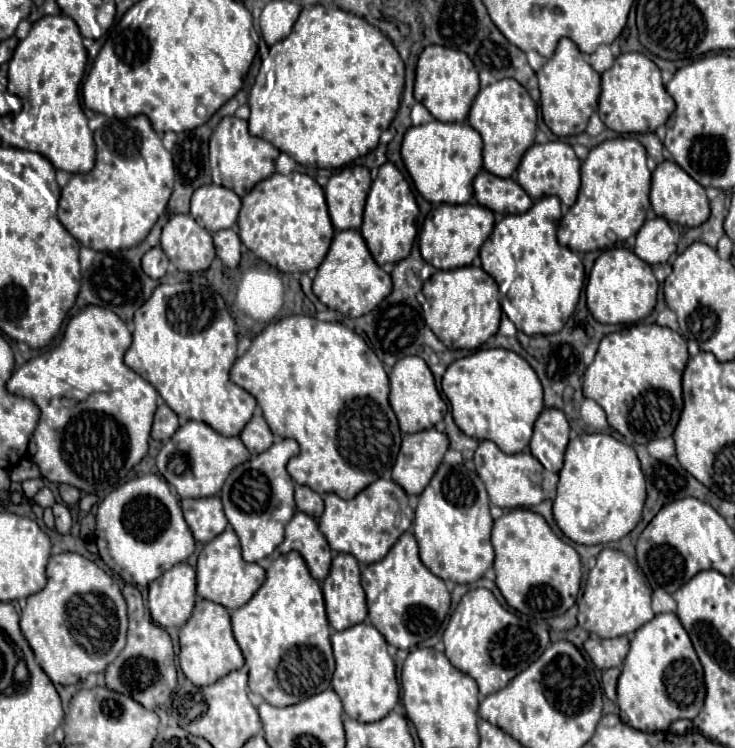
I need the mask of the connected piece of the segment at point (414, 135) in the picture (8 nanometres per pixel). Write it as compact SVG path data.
M431 120L429 124L423 124L423 126L411 126L405 132L403 146L401 146L401 156L403 156L407 172L413 178L413 184L415 184L417 192L425 200L429 200L433 204L467 204L473 196L473 178L479 174L479 170L483 166L481 148L483 148L483 140L481 140L479 132L473 130L469 124L465 124L465 122L447 124L447 122Z

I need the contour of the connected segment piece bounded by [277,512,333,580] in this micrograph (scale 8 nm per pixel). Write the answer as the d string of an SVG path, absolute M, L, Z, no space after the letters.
M295 512L295 516L289 520L285 528L285 540L277 550L281 554L297 550L305 558L311 576L317 580L323 580L329 574L333 560L331 548L325 536L321 534L317 522L303 512Z

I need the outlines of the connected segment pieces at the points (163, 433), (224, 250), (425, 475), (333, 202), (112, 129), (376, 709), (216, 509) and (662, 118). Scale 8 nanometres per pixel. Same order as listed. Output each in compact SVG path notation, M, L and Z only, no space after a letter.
M161 404L157 408L157 414L155 414L151 438L159 440L159 442L165 442L165 440L169 440L169 436L173 436L177 426L179 426L177 424L177 414L167 404Z
M233 228L213 234L216 255L227 268L237 268L241 260L241 240Z
M435 428L407 434L401 442L393 466L393 480L411 496L419 496L439 468L443 454L449 448L449 438Z
M347 166L329 178L325 198L335 230L359 230L369 188L371 174L365 166Z
M135 116L129 120L109 118L99 130L95 130L95 146L97 146L95 168L89 174L75 174L69 180L69 184L61 190L59 220L81 246L91 250L111 252L139 246L155 226L157 218L167 208L175 180L173 156L169 150L165 150L161 138L151 128L145 116Z
M357 624L347 630L333 632L331 644L333 644L333 652L335 652L335 662L337 662L331 684L343 702L345 714L357 722L377 722L377 720L385 718L399 700L399 684L397 684L397 676L395 676L395 662L387 652L387 642L381 636L381 632L377 632L377 628L373 628L371 624Z
M219 496L209 498L185 498L181 500L181 508L185 514L185 520L193 532L193 538L197 542L209 542L215 536L219 536L225 526L227 518L223 514L223 504Z
M627 52L615 58L615 64L601 76L601 93L597 114L603 124L619 134L645 134L655 132L667 122L675 110L673 98L667 94L661 82L661 70L645 54Z

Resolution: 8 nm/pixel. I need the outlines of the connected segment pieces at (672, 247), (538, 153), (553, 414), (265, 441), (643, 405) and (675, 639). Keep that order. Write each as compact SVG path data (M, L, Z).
M665 218L647 220L637 232L635 254L647 264L665 264L677 250L679 230Z
M555 140L547 144L533 144L517 168L517 182L525 188L525 192L529 192L533 200L543 196L559 196L565 206L573 206L579 194L579 166L579 158L565 142Z
M545 408L535 422L531 438L531 454L549 472L559 472L563 466L563 454L569 442L569 422L561 410Z
M253 416L251 422L239 434L239 438L243 440L243 444L249 448L249 452L253 456L265 452L273 444L273 440L275 440L275 436L273 436L273 432L267 426L267 422L265 422L263 416Z
M633 324L607 334L599 342L595 360L583 378L583 394L605 410L609 426L627 442L647 444L655 438L667 438L673 434L683 410L681 376L687 360L687 342L671 328Z
M673 612L657 614L633 636L617 684L617 704L625 724L643 732L663 732L675 720L693 720L705 702L703 666L689 634Z

